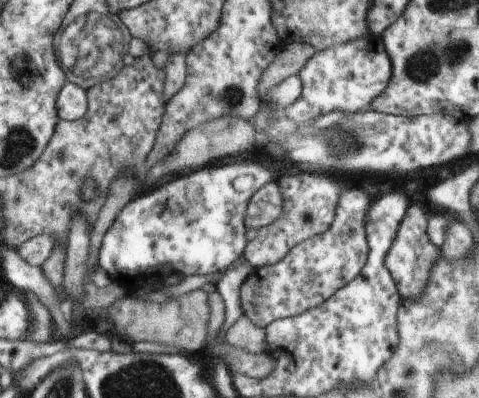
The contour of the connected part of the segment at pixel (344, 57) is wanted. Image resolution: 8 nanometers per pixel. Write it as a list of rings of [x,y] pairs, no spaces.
[[[381,35],[362,36],[356,40],[329,46],[327,50],[315,51],[297,72],[301,82],[300,96],[284,110],[283,115],[298,125],[306,120],[316,120],[330,111],[355,114],[370,110],[370,101],[386,88],[391,75],[391,62],[384,48]]]

